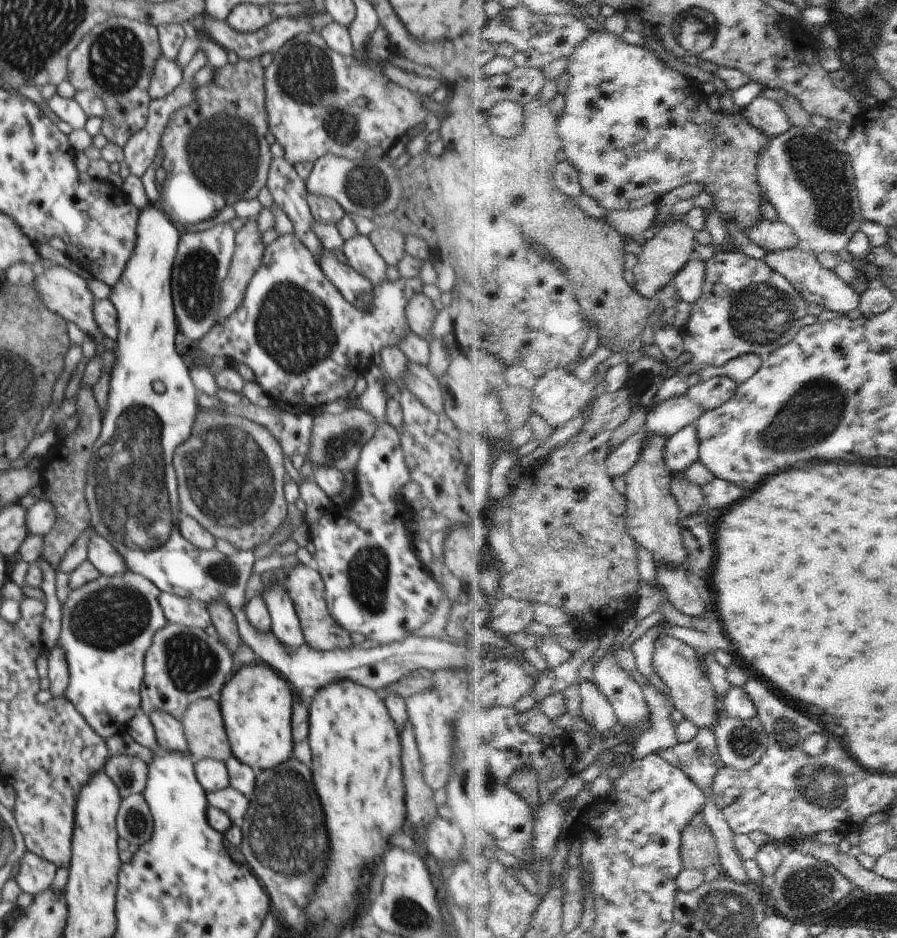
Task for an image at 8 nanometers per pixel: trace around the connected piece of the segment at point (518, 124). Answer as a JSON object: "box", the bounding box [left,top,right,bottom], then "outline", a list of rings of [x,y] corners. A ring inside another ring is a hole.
{"box":[487,100,527,139],"outline":[[[507,100],[501,102],[491,112],[487,131],[507,139],[522,136],[527,123],[527,108],[522,103]]]}

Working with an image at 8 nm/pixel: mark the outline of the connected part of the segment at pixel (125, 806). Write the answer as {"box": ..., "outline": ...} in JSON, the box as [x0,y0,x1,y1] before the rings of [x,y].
{"box":[116,794,153,846],"outline":[[[130,794],[121,798],[116,816],[117,834],[134,846],[150,842],[153,832],[153,818],[142,794]]]}

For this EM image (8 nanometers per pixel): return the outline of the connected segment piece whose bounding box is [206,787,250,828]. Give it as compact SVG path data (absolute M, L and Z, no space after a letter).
M227 787L222 790L206 793L209 806L214 806L228 814L232 825L242 827L242 822L246 817L250 802L242 792L233 787Z

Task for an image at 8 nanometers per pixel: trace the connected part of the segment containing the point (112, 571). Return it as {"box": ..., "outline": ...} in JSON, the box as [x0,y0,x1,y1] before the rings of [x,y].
{"box":[87,535,128,576],"outline":[[[102,535],[92,536],[88,542],[87,561],[105,576],[118,576],[128,571],[124,558],[116,552],[113,544]]]}

